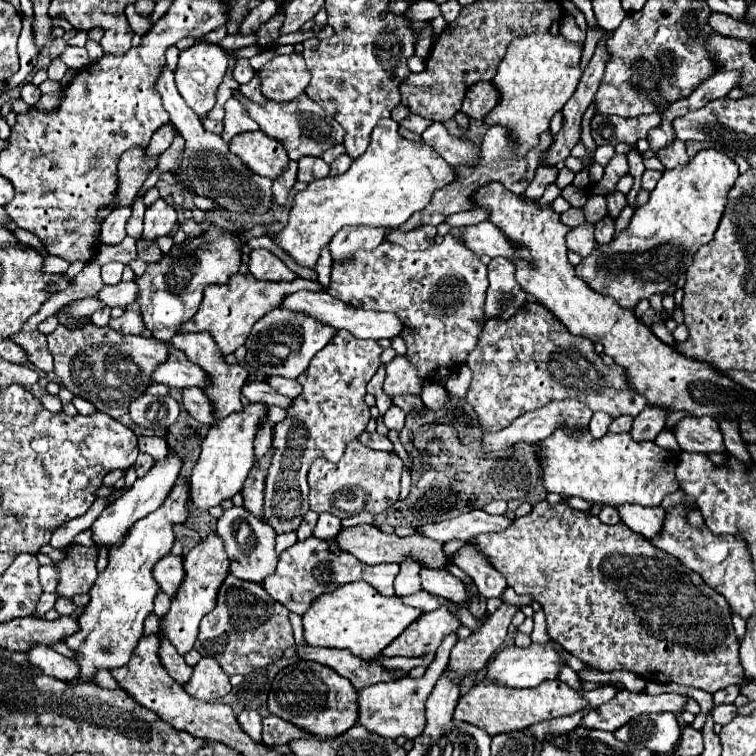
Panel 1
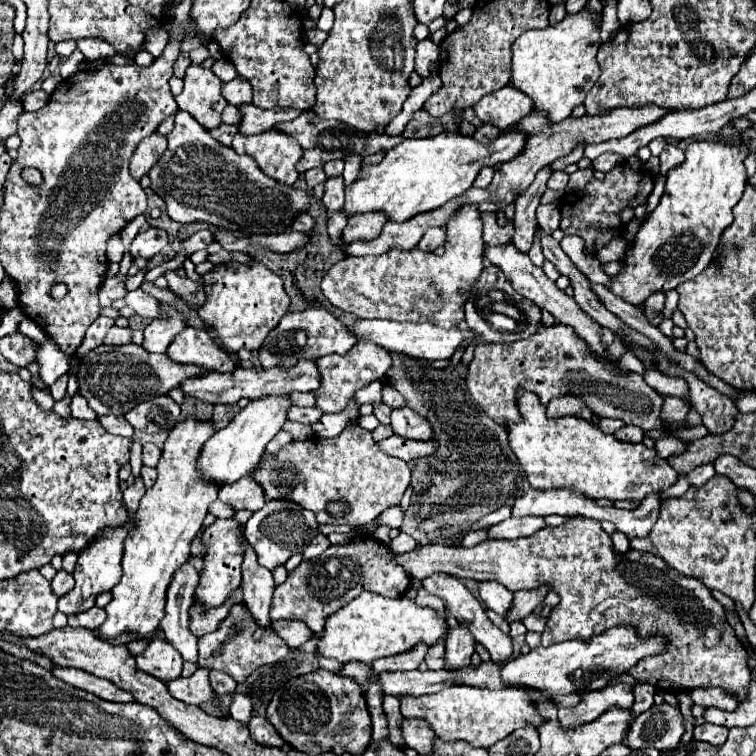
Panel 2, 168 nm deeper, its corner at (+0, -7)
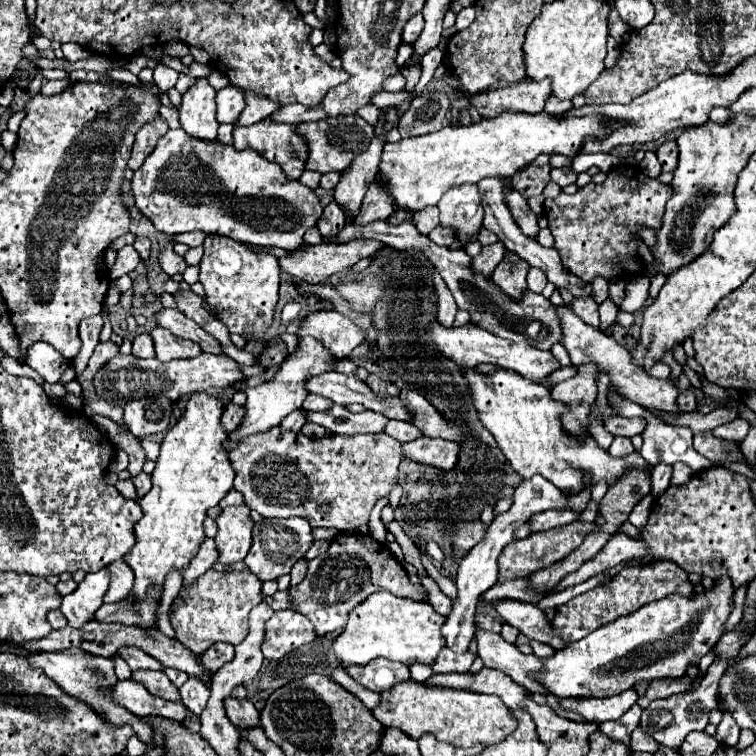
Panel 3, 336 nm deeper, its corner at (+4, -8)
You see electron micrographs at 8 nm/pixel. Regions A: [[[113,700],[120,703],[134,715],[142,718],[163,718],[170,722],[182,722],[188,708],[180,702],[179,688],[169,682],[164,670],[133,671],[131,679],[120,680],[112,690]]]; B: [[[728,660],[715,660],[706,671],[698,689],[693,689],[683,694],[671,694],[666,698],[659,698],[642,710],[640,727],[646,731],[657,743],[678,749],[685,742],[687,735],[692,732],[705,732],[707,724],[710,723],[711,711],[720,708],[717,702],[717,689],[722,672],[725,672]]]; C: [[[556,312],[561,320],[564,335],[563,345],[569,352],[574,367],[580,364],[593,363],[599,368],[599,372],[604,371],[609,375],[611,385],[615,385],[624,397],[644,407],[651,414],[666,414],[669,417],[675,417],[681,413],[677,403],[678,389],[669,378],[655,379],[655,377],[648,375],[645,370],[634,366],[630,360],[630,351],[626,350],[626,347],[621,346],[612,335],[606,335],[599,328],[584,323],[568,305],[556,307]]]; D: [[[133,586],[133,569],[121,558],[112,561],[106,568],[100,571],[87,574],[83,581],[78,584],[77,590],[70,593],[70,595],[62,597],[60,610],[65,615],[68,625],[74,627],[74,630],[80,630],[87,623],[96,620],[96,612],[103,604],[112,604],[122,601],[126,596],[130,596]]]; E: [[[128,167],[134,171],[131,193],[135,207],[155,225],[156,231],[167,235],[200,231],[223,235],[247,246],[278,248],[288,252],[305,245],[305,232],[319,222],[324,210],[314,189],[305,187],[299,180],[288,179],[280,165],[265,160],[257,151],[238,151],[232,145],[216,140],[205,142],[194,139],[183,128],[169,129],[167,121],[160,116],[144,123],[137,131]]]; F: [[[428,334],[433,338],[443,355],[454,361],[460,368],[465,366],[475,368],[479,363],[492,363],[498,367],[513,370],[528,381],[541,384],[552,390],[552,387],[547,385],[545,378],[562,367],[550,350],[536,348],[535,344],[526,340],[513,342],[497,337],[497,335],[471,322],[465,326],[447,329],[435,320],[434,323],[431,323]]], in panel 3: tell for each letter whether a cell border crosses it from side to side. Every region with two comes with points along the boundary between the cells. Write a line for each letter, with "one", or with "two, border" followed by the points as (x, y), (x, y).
A: two, border (130, 679), (139, 682), (153, 695), (179, 702)
B: one
C: one
D: two, border (106, 567), (109, 574), (109, 582), (102, 597), (104, 603)
E: two, border (168, 128), (156, 141), (136, 171)
F: one

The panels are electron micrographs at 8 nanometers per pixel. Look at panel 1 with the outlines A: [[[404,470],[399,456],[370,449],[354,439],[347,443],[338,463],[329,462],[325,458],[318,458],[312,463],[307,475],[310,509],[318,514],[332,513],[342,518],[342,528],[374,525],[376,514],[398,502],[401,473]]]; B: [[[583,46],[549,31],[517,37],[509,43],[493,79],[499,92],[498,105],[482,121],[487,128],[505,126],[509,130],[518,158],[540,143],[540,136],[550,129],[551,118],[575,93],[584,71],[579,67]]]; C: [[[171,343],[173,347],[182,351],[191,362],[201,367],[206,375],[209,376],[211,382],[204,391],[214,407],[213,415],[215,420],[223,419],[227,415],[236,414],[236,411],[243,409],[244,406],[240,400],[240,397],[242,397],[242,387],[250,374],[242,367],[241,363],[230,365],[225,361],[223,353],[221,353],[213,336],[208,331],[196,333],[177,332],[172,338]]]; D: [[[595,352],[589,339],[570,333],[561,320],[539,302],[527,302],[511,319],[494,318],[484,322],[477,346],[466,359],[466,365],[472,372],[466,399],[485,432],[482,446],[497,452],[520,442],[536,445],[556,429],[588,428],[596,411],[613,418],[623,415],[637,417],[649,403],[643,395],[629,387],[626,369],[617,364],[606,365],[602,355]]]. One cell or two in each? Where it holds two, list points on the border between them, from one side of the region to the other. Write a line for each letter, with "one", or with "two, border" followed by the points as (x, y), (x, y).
A: two, border (375, 514), (363, 511), (342, 518)
B: one
C: one
D: two, border (593, 411), (575, 398), (554, 399), (535, 410), (521, 414), (501, 430), (485, 433)

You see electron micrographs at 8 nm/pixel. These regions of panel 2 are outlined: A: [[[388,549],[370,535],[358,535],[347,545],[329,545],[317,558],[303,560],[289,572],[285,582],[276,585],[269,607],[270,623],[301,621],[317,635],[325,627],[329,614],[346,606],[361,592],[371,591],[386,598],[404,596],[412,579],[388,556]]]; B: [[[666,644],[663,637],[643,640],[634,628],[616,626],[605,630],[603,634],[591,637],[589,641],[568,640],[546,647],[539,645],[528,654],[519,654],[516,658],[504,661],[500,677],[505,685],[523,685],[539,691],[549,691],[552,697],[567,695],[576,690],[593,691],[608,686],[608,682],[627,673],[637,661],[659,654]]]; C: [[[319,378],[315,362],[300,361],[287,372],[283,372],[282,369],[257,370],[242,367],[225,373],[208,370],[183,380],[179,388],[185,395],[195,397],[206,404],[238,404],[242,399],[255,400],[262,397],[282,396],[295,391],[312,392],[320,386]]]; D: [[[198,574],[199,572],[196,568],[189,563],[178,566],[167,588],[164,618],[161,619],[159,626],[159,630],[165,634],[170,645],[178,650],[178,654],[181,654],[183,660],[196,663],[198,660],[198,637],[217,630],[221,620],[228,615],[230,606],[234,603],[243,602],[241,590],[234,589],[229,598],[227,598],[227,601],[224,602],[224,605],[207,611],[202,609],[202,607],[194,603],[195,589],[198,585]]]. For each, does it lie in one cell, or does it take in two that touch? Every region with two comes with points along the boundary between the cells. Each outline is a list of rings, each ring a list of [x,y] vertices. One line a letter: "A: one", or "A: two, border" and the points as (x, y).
A: one
B: one
C: one
D: two, border (193, 602), (188, 609), (188, 627), (197, 637)

